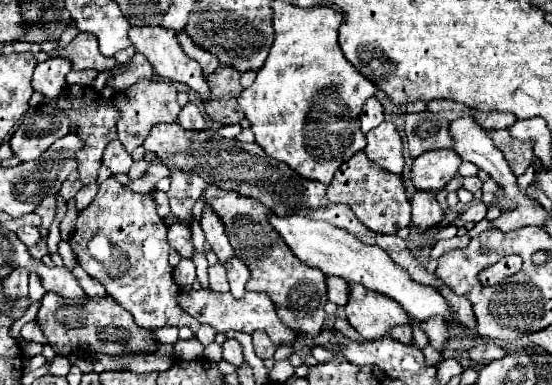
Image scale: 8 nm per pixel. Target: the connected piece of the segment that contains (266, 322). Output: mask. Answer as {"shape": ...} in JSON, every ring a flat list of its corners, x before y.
{"shape":[[187,289,181,293,179,297,179,303,181,307,193,315,199,323,207,323,211,325,217,333,227,333,227,331,243,331,243,333,253,333,253,331,265,331,271,341,275,345,283,345,283,343,291,343,295,341,295,331,287,329,277,313,275,313,275,307,273,307,273,301,267,297,267,293,245,293,241,299,233,299,231,293,215,293,215,291,209,291,209,289,199,289,199,291,193,291,193,289]]}

